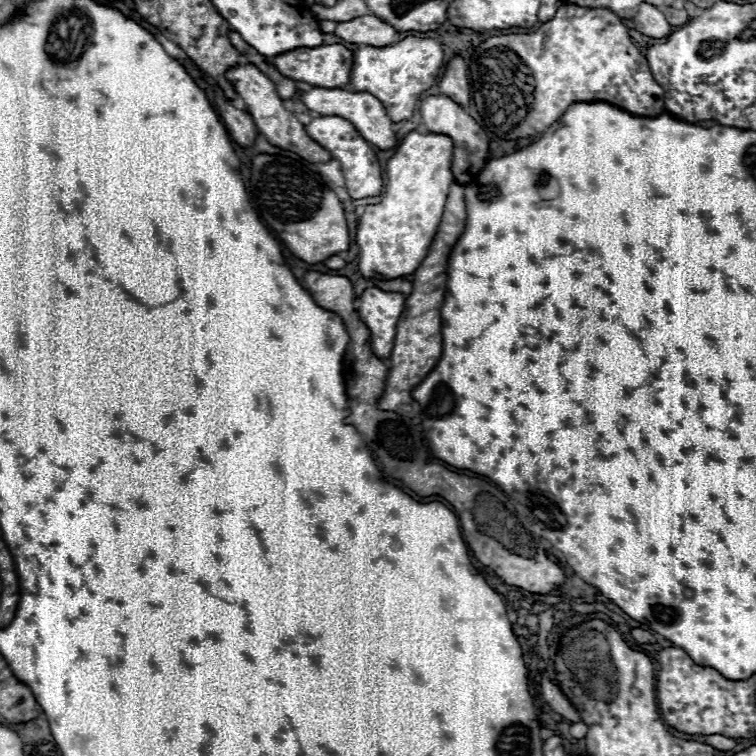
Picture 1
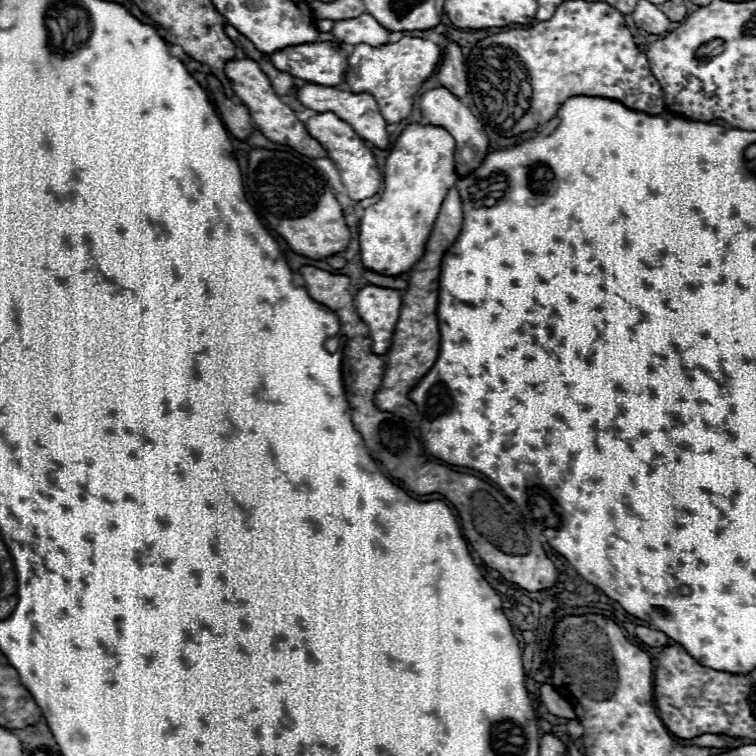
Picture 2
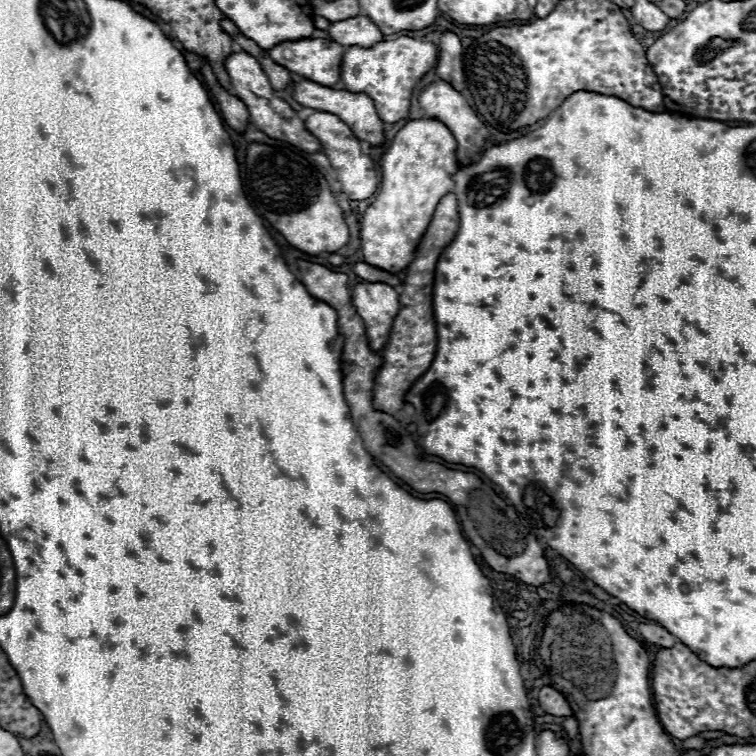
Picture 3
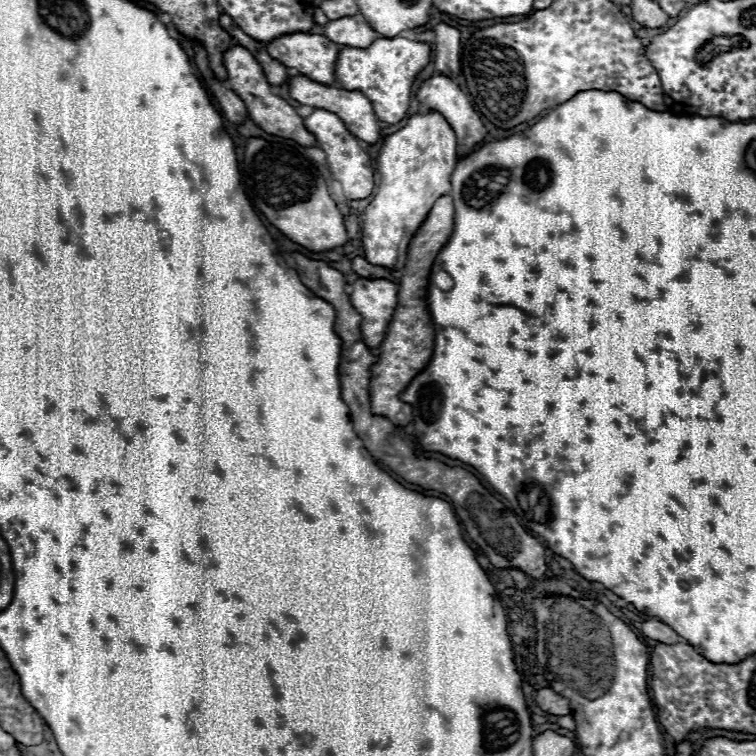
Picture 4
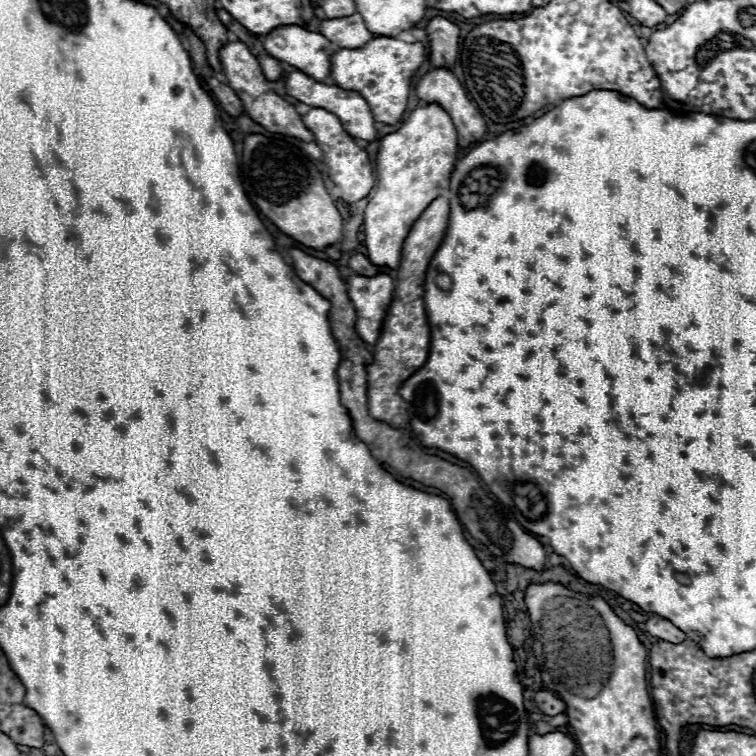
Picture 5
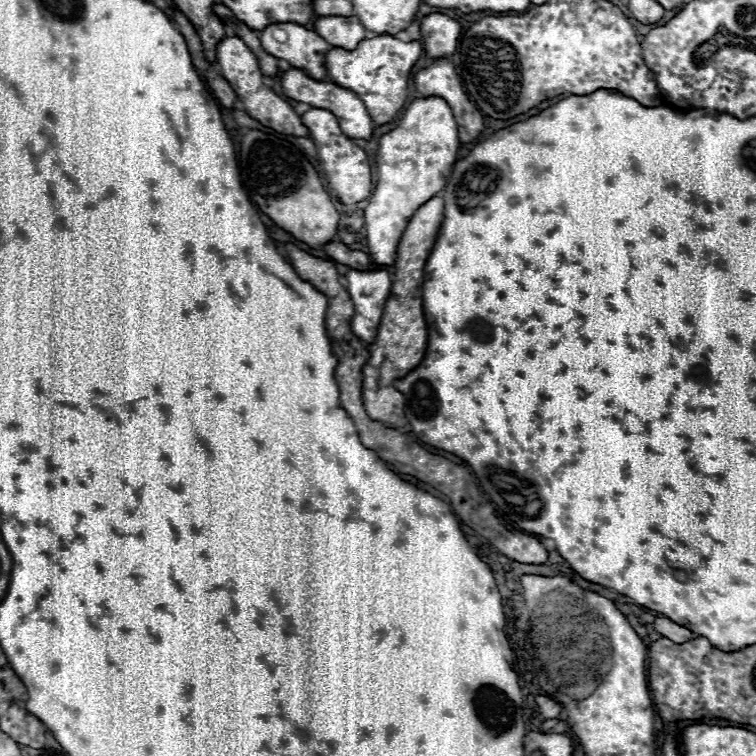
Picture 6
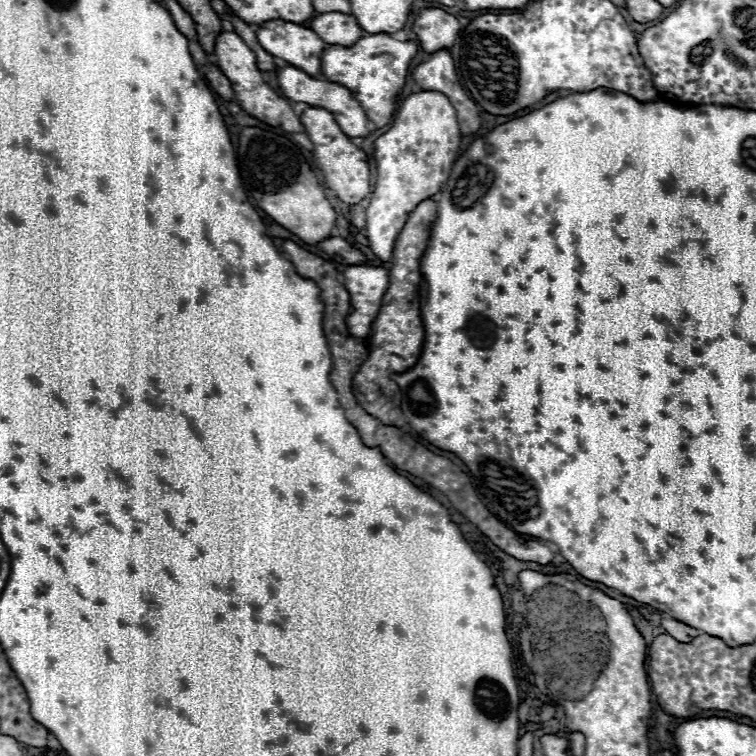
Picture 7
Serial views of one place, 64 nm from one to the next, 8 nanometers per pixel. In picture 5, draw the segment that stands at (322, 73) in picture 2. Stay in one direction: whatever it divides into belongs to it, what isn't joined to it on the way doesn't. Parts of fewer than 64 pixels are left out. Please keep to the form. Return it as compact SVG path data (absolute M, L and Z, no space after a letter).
M280 26L262 38L268 54L296 66L316 82L324 82L330 76L330 56L338 50L322 34L308 32L302 26Z

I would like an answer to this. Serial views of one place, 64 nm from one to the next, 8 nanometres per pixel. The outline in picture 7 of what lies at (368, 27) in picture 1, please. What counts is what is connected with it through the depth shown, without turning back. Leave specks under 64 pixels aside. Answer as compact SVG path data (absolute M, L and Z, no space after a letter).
M326 12L312 18L310 28L326 42L326 44L340 44L352 46L358 38L364 36L364 30L358 26L354 16L342 12Z

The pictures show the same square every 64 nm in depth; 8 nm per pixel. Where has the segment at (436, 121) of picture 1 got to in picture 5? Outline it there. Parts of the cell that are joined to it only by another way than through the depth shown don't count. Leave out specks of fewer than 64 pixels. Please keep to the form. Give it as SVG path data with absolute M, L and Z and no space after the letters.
M432 68L416 84L416 94L424 102L438 102L452 118L458 130L458 146L466 148L486 132L482 114L468 100L464 88L450 68Z

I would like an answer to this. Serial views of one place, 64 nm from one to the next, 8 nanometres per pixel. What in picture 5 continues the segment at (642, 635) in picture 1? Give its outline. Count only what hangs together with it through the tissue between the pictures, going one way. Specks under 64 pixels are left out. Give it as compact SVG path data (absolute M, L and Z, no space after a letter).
M660 616L650 618L650 620L646 622L646 632L652 634L652 636L656 636L656 638L660 638L660 640L672 642L672 644L684 642L684 640L688 638L688 636L686 636L682 630L678 630L670 620L660 618Z

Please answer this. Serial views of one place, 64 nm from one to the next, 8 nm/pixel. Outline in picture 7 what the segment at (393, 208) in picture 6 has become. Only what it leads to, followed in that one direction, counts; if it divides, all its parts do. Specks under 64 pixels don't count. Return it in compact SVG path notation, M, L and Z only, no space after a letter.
M422 90L422 92L406 96L398 104L398 110L396 110L396 116L394 116L394 122L392 122L390 130L386 134L378 136L376 142L374 142L373 159L378 176L376 176L374 190L370 194L370 204L366 208L365 235L372 252L380 260L386 262L386 260L392 258L396 236L400 234L402 226L406 224L408 214L422 200L432 198L434 194L438 194L442 190L442 186L446 184L446 180L450 176L450 170L452 170L452 164L456 162L456 156L458 156L458 150L460 150L460 138L462 138L462 134L460 134L460 124L458 124L458 118L456 118L456 110L444 94Z

